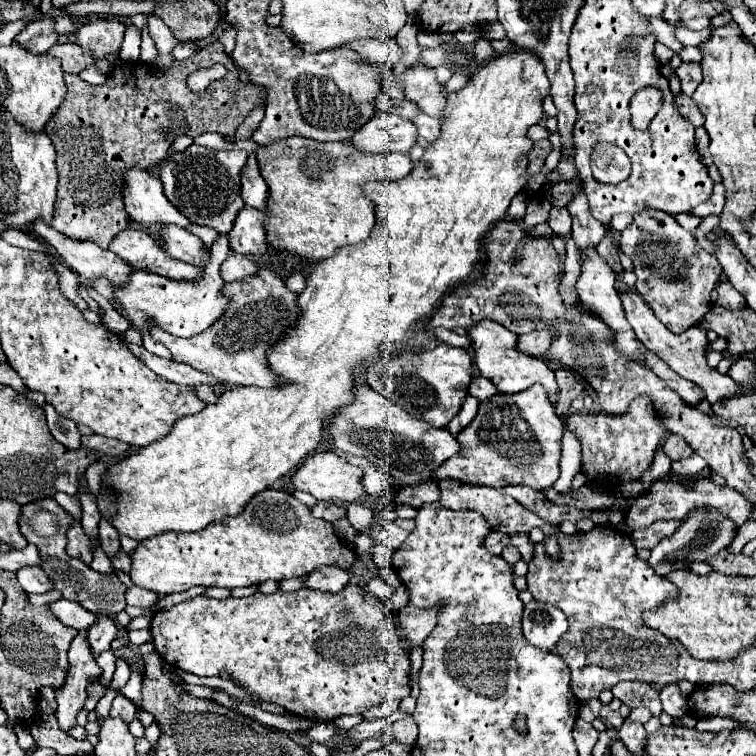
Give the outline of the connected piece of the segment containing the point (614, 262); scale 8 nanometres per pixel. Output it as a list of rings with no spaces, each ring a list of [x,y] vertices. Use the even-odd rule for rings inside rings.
[[[605,234],[603,240],[599,242],[597,246],[597,252],[607,260],[607,264],[613,268],[613,272],[617,276],[623,276],[623,270],[621,270],[621,262],[619,262],[619,254],[617,254],[617,244],[613,240],[611,234]]]

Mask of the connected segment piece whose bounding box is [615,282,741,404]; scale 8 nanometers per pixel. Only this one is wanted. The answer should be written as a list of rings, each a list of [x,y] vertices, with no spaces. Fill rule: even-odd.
[[[617,282],[615,288],[619,288],[619,298],[621,298],[621,302],[623,302],[627,322],[629,322],[631,328],[635,330],[637,338],[645,344],[645,348],[651,350],[651,352],[655,352],[655,354],[657,354],[663,362],[667,362],[667,366],[671,366],[679,376],[683,376],[683,378],[695,382],[697,386],[701,386],[703,392],[705,392],[705,396],[707,396],[707,400],[709,400],[711,404],[715,404],[715,402],[719,402],[719,400],[723,400],[723,398],[727,398],[727,396],[733,396],[733,394],[741,392],[741,386],[735,384],[727,374],[719,374],[717,370],[713,370],[713,368],[707,364],[707,360],[705,360],[705,350],[707,350],[709,340],[707,340],[707,330],[705,330],[705,328],[699,328],[699,324],[695,324],[695,326],[691,326],[687,332],[675,336],[673,332],[669,332],[669,330],[657,320],[657,316],[653,316],[651,308],[643,302],[643,298],[641,298],[633,288],[629,288],[629,286],[623,284],[623,282]]]

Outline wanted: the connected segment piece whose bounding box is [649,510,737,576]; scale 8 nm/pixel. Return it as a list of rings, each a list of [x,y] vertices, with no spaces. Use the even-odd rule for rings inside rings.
[[[693,510],[683,518],[679,530],[673,536],[663,538],[651,550],[649,564],[653,566],[653,570],[659,576],[667,576],[671,570],[681,570],[681,568],[685,570],[691,562],[707,560],[707,558],[715,556],[721,548],[727,548],[735,538],[735,530],[737,530],[735,522],[731,522],[727,516],[717,514],[715,510]]]

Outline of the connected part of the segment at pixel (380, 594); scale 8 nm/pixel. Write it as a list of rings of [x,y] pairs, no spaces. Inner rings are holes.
[[[373,578],[369,584],[367,584],[367,588],[369,588],[369,592],[373,594],[373,596],[377,596],[377,598],[381,598],[381,600],[389,600],[391,596],[393,596],[393,586],[389,586],[383,578]]]

